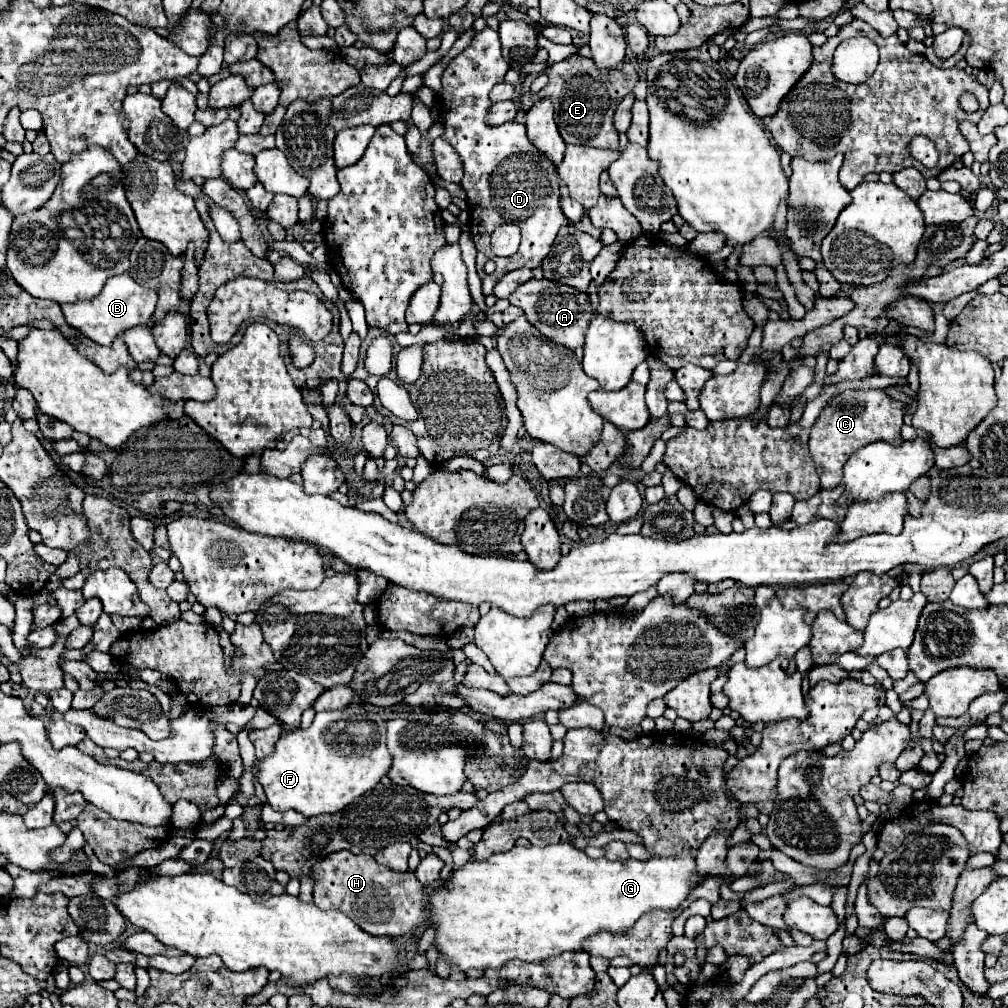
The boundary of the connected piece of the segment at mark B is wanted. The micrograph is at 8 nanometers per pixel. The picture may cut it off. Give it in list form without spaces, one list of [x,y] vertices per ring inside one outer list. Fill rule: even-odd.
[[[124,272],[120,276],[108,278],[108,282],[104,284],[100,296],[96,296],[94,300],[64,304],[62,312],[64,312],[64,318],[66,318],[66,322],[70,326],[78,328],[88,338],[92,338],[94,342],[98,342],[102,346],[110,346],[120,332],[124,332],[124,330],[128,330],[132,326],[138,326],[138,324],[148,324],[150,326],[156,300],[158,300],[156,290],[140,286],[138,282],[132,280],[132,276],[128,272]]]

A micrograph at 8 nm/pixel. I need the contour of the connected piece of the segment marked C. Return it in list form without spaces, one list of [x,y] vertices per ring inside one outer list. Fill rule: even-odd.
[[[846,390],[834,396],[814,422],[808,442],[810,456],[820,476],[820,486],[828,490],[840,486],[842,468],[850,458],[850,454],[854,454],[858,448],[878,440],[886,440],[896,446],[902,444],[904,442],[900,436],[902,418],[904,418],[904,404],[890,398],[886,390]]]

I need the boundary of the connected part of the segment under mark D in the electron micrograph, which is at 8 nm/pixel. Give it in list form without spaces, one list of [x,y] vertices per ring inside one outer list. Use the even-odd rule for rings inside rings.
[[[484,28],[476,34],[466,50],[448,62],[442,74],[442,90],[438,96],[440,120],[444,126],[442,138],[452,144],[456,154],[464,164],[464,178],[460,186],[468,196],[468,214],[470,214],[470,234],[476,244],[476,268],[482,282],[498,282],[504,274],[516,268],[538,268],[560,230],[562,224],[568,224],[562,218],[560,208],[560,178],[556,164],[548,160],[546,154],[540,154],[536,146],[526,136],[526,126],[518,122],[506,122],[502,126],[488,126],[484,118],[492,106],[490,90],[504,82],[508,64],[500,54],[500,36],[492,28]],[[514,222],[522,228],[520,250],[510,258],[500,258],[490,250],[490,234],[506,224]],[[488,260],[496,262],[492,274],[484,272]]]

